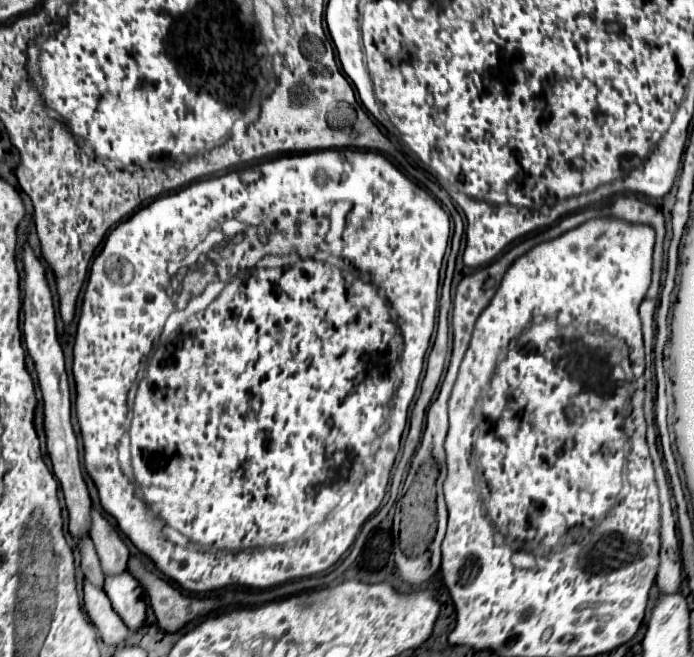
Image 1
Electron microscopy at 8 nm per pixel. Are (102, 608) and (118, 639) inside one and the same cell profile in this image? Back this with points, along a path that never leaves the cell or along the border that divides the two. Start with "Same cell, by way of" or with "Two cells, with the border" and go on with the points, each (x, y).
Same cell, by way of (109, 624)

